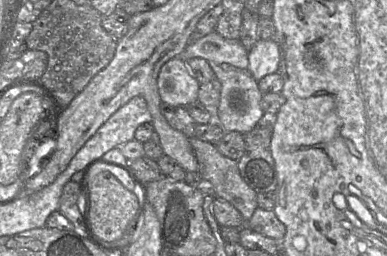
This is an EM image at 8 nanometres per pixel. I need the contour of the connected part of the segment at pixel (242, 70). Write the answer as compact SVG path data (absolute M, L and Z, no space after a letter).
M216 31L189 43L176 57L182 60L202 58L212 68L216 79L220 83L220 101L215 121L225 132L238 132L246 134L254 128L264 114L261 108L263 94L258 88L258 83L252 77L248 68L248 51L239 40L223 38Z

